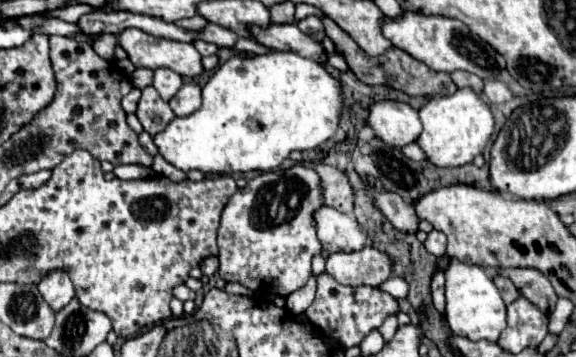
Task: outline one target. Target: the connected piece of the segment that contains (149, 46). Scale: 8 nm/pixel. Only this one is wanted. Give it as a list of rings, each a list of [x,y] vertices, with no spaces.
[[[128,28],[118,36],[120,46],[128,52],[136,68],[170,68],[180,76],[200,76],[204,72],[202,56],[192,44],[150,36],[138,28]]]

